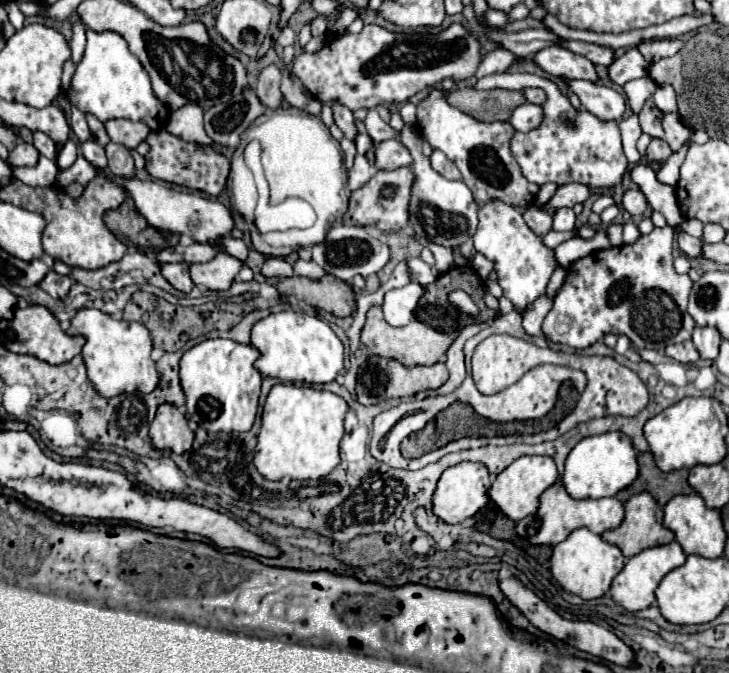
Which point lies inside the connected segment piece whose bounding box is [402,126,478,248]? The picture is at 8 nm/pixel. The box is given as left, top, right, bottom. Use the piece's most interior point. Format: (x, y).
(444, 211)

